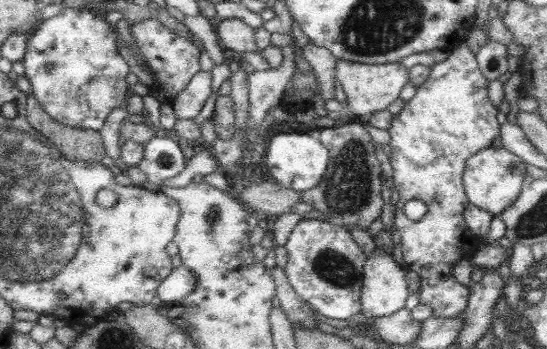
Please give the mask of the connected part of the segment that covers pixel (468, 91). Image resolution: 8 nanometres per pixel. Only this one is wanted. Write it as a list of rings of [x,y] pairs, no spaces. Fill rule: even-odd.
[[[462,40],[459,45],[455,46],[455,49],[448,52],[445,59],[438,61],[429,68],[428,76],[418,86],[416,86],[415,93],[404,102],[400,112],[392,116],[389,129],[387,129],[390,137],[388,144],[391,147],[391,154],[387,155],[387,157],[392,169],[392,183],[395,186],[395,189],[397,189],[398,195],[398,199],[394,205],[393,225],[400,237],[399,246],[401,247],[401,265],[405,271],[412,271],[419,277],[417,293],[418,301],[419,303],[425,303],[427,307],[431,307],[431,317],[454,318],[455,315],[459,315],[459,313],[465,310],[468,303],[470,291],[469,286],[463,286],[456,283],[451,275],[451,272],[456,263],[462,259],[468,259],[473,251],[481,244],[480,239],[469,232],[469,229],[467,226],[465,226],[465,222],[462,218],[463,208],[468,204],[462,186],[462,171],[465,165],[465,160],[475,152],[481,151],[484,147],[489,147],[491,145],[491,141],[493,141],[493,139],[495,139],[495,137],[498,135],[498,128],[500,125],[497,124],[497,120],[495,120],[497,110],[495,109],[495,106],[491,104],[489,98],[487,98],[486,83],[487,80],[481,75],[478,65],[476,64],[474,53],[471,53],[471,50],[467,47],[467,45],[465,45],[465,40]],[[409,199],[417,199],[417,201],[422,201],[427,207],[425,214],[417,221],[409,220],[405,214],[403,214],[403,210],[401,210],[401,207],[403,207],[405,202],[409,201]]]

